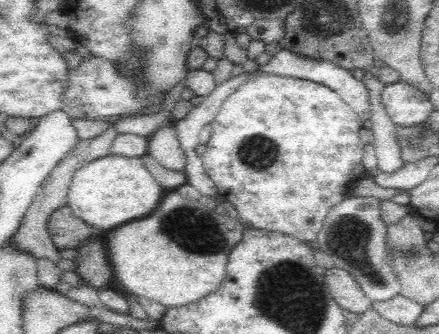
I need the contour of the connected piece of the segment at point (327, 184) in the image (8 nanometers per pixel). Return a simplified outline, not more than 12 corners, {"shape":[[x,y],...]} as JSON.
{"shape":[[251,74],[201,156],[245,227],[315,241],[367,124],[314,81]]}

